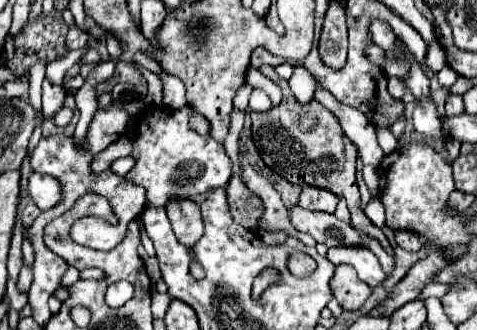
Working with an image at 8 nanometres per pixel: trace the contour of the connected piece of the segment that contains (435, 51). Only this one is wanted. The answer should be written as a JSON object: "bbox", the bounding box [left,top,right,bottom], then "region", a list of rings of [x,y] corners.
{"bbox":[425,41,447,73],"region":[[[433,41],[433,43],[429,45],[429,53],[427,53],[427,59],[425,59],[425,67],[437,73],[437,71],[441,71],[445,65],[447,65],[447,61],[445,61],[445,51],[443,51],[443,47],[441,47],[437,41]]]}

